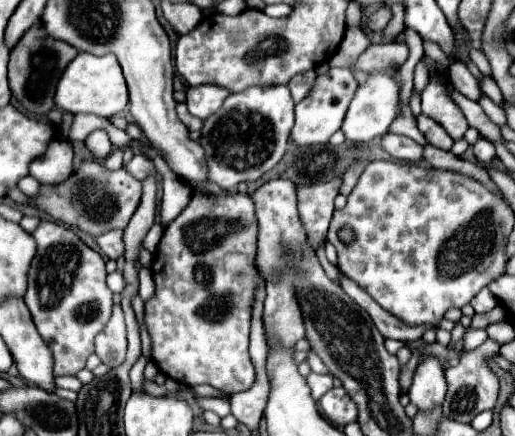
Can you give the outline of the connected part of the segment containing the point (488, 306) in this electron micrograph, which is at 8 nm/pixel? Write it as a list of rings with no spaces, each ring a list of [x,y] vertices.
[[[484,288],[484,290],[480,290],[480,292],[474,296],[474,300],[472,300],[470,304],[472,304],[472,308],[480,314],[480,312],[490,312],[490,310],[498,304],[498,300],[494,298],[494,294],[490,294],[488,288]]]

